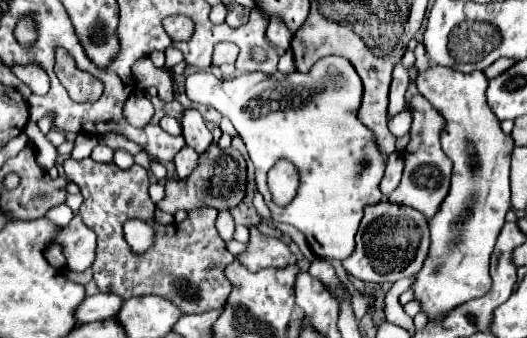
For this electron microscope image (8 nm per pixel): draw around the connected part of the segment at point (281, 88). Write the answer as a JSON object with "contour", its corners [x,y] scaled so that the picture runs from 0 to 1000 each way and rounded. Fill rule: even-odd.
{"contour":[[[617,166],[594,189],[583,219],[499,219],[476,213],[435,237],[416,237],[400,213],[370,213],[351,237],[351,278],[362,302],[397,308],[419,343],[435,349],[457,414],[469,432],[472,467],[484,485],[488,562],[499,574],[514,645],[533,663],[548,663],[579,692],[598,757],[617,769],[655,769],[674,734],[674,692],[689,645],[689,615],[723,598],[719,533],[727,527],[731,467],[715,456],[715,426],[708,426],[708,396],[677,361],[677,314],[685,308],[685,237],[658,172]],[[529,473],[552,473],[571,509],[571,556],[556,598],[541,615],[518,604],[514,568],[507,556],[507,509]]]}

